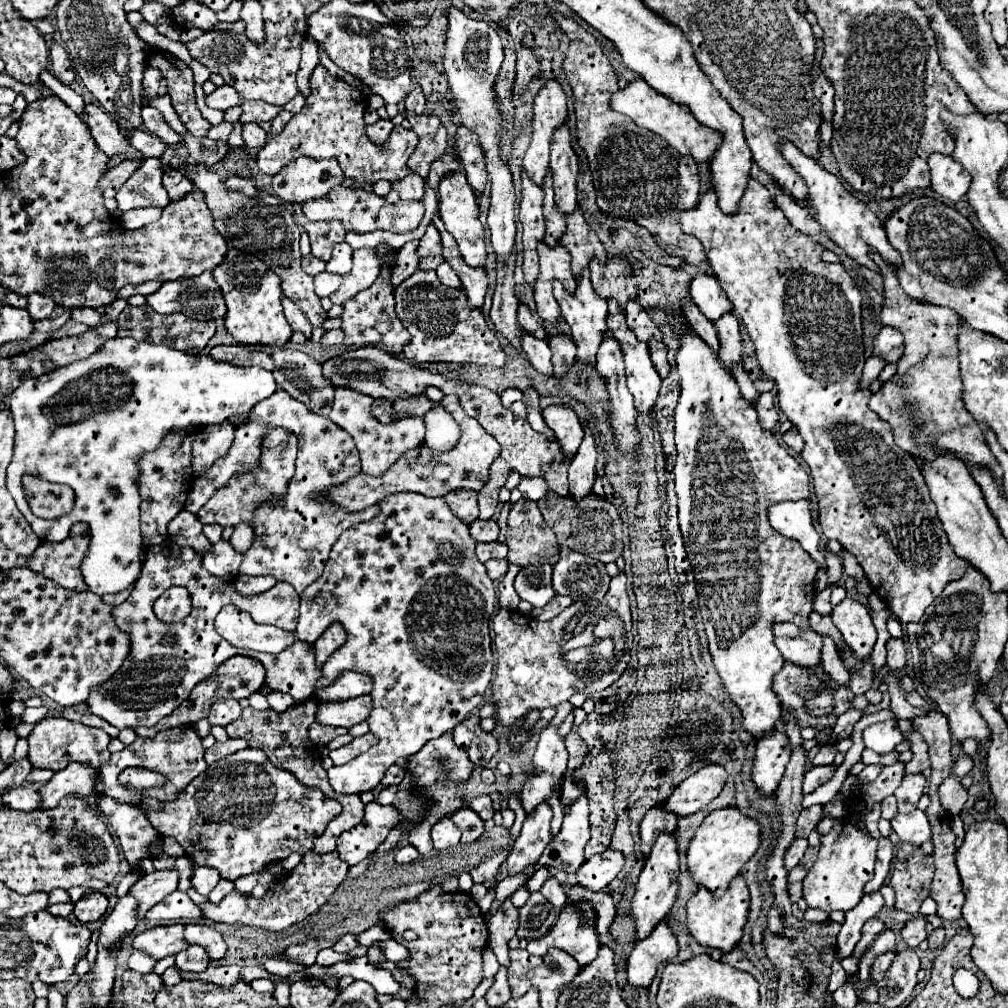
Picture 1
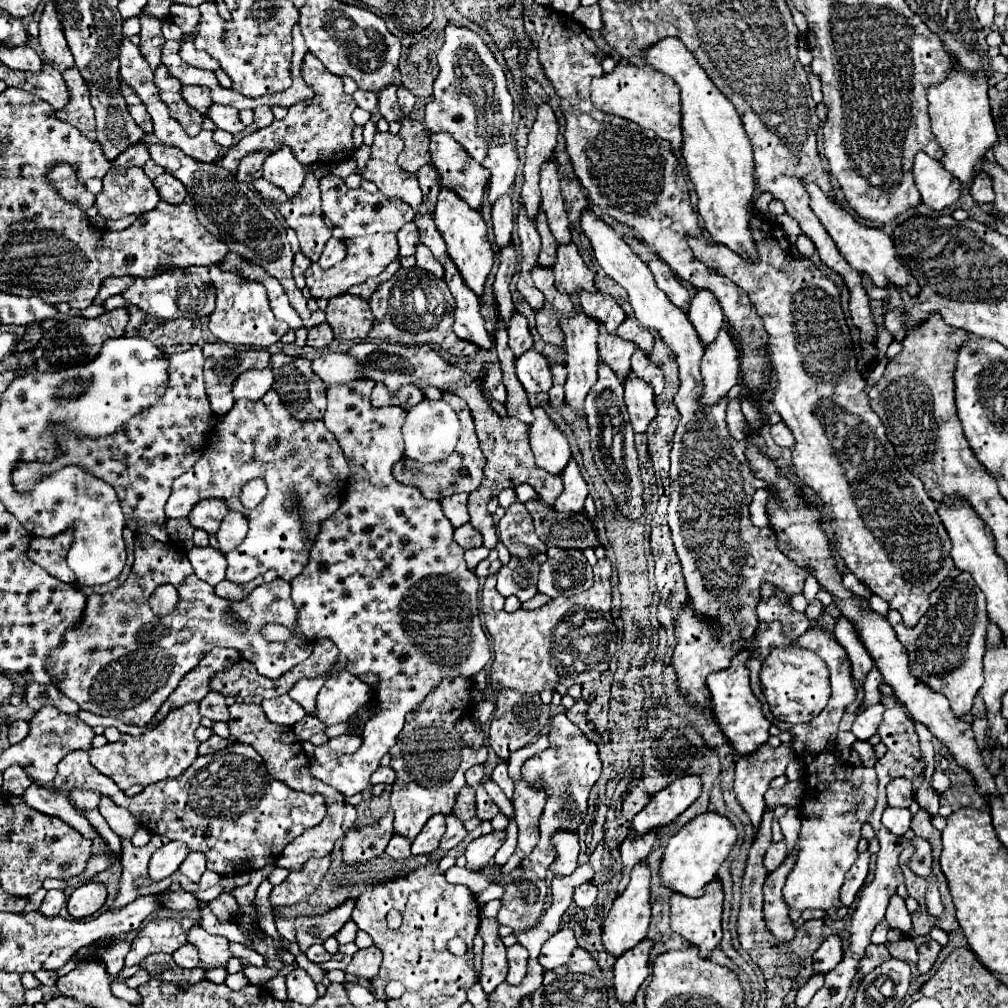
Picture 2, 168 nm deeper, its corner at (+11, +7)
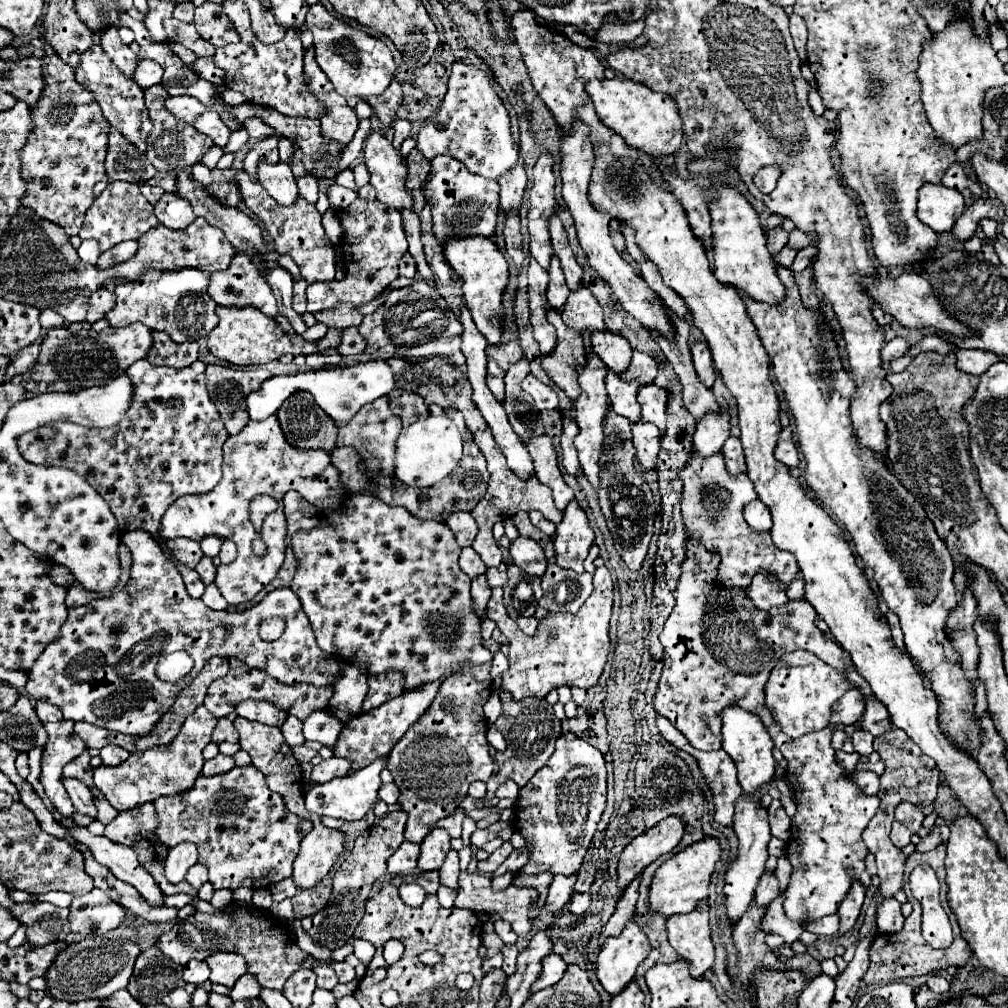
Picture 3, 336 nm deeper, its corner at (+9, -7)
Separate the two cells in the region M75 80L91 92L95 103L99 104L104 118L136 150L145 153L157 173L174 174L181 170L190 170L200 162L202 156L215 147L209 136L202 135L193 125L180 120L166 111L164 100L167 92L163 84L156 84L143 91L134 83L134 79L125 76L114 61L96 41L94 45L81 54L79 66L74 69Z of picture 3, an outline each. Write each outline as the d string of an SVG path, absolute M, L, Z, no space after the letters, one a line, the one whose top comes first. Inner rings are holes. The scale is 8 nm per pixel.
M97 41L89 50L81 54L79 66L74 69L74 73L78 84L94 96L95 103L99 104L104 118L111 127L115 128L115 131L119 132L127 143L135 146L136 150L145 153L147 136L153 127L144 103L145 91L134 83L134 79L125 76L125 73L117 68Z
M161 83L147 88L145 91L144 103L153 125L147 136L145 156L150 164L154 166L157 173L174 174L181 170L190 170L191 166L200 162L202 156L209 152L210 148L215 147L215 145L209 136L202 135L193 125L183 122L183 120L174 117L171 112L166 111L164 107L166 97L166 89L164 89L164 85Z

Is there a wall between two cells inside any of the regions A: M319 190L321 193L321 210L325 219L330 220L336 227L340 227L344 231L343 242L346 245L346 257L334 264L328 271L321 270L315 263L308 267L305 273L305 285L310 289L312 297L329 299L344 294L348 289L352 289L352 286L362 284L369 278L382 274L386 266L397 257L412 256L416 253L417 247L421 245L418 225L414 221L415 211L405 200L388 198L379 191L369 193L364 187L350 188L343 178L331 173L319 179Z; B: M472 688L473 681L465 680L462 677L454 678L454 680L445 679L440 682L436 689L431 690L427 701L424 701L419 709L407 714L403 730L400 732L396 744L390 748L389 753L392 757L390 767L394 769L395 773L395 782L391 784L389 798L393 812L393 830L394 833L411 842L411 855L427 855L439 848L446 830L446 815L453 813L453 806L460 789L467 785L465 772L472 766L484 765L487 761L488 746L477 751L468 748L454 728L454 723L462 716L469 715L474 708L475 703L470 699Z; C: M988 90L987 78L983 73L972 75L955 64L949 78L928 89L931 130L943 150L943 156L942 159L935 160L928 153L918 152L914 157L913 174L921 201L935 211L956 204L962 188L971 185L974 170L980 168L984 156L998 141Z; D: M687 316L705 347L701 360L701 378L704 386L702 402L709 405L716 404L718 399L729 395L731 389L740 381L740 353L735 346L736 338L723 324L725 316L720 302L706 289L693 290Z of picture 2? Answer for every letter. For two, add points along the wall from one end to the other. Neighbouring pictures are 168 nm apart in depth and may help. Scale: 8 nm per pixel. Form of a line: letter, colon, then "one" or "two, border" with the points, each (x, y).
A: two, border (413, 221), (408, 221), (396, 234), (399, 256)
B: two, border (445, 815), (443, 813), (434, 813), (423, 824), (411, 842)
C: two, border (939, 160), (939, 163), (957, 179), (962, 187)
D: two, border (724, 326), (715, 334), (715, 338), (704, 346)

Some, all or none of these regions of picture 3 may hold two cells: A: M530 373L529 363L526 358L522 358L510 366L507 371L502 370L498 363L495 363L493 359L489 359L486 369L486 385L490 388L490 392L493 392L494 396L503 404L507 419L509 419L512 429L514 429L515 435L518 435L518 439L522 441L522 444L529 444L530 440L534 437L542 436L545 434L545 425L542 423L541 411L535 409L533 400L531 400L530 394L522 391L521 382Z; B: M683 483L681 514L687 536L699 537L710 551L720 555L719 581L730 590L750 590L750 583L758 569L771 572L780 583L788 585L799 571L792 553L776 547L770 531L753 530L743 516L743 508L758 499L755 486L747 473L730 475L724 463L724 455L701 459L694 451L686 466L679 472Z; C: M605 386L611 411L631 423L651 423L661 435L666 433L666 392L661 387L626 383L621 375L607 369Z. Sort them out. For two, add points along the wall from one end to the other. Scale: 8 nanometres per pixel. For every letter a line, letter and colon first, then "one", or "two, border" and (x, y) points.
A: two, border (505, 371), (502, 376), (503, 396), (501, 402)
B: one
C: two, border (639, 387), (636, 399), (640, 408), (641, 421)

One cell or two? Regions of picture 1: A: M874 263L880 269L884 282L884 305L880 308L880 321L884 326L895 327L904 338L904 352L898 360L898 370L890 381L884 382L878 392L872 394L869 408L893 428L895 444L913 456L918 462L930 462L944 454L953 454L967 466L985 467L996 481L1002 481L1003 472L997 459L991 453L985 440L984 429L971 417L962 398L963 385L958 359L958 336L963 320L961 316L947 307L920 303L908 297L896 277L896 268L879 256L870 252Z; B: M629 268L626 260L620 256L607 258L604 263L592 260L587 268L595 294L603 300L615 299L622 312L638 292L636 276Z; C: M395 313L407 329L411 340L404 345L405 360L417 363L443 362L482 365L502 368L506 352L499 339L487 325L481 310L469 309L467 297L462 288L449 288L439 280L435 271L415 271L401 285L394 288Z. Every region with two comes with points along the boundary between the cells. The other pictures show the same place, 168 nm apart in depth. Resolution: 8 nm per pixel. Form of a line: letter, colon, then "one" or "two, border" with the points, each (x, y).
A: one
B: one
C: one

